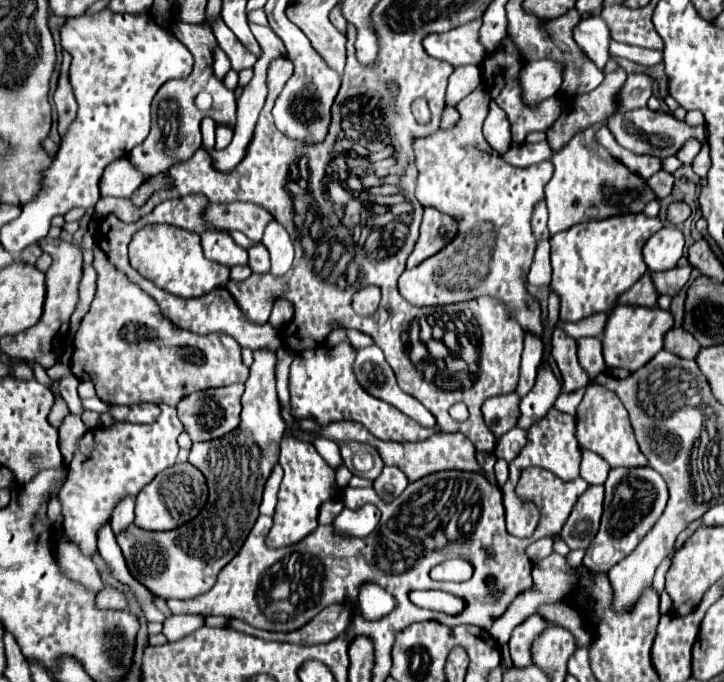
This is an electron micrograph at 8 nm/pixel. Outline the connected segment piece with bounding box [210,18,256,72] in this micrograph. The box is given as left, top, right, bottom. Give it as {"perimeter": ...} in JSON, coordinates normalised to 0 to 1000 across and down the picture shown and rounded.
{"perimeter":[[[307,26],[290,29],[290,38],[296,44],[296,53],[298,53],[304,70],[315,79],[315,85],[320,91],[320,100],[326,106],[351,97],[354,82],[345,79],[345,73],[340,73],[340,67],[334,67],[334,62],[329,62],[329,56],[323,56],[323,50],[318,50],[318,41],[307,32]]]}

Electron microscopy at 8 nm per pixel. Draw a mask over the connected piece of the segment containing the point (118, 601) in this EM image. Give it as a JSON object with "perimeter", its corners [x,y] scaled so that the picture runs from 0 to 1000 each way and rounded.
{"perimeter":[[[144,859],[144,865],[138,868],[138,874],[135,874],[133,883],[135,883],[138,891],[157,891],[157,894],[177,891],[177,874],[174,874],[174,868],[169,868],[163,862],[155,862],[155,859]]]}

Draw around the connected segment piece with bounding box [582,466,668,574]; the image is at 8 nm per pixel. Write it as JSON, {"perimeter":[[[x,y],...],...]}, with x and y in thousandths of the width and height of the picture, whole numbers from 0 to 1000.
{"perimeter":[[[898,683],[845,686],[834,716],[837,716],[837,730],[834,730],[831,768],[820,795],[809,806],[804,824],[818,842],[840,839],[848,830],[848,824],[865,818],[881,801],[881,795],[895,783],[895,777],[906,768],[906,762],[914,757],[923,736],[923,716],[917,701]]]}

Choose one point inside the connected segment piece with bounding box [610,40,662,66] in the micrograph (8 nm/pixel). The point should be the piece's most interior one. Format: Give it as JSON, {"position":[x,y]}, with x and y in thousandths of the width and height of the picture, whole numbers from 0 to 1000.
{"position":[888,82]}

